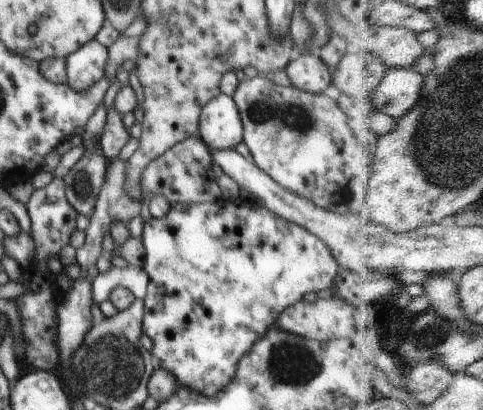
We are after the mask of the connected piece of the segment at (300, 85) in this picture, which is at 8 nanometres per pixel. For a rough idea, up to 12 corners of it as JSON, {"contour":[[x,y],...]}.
{"contour":[[315,54],[288,62],[293,87],[332,91],[332,73]]}

